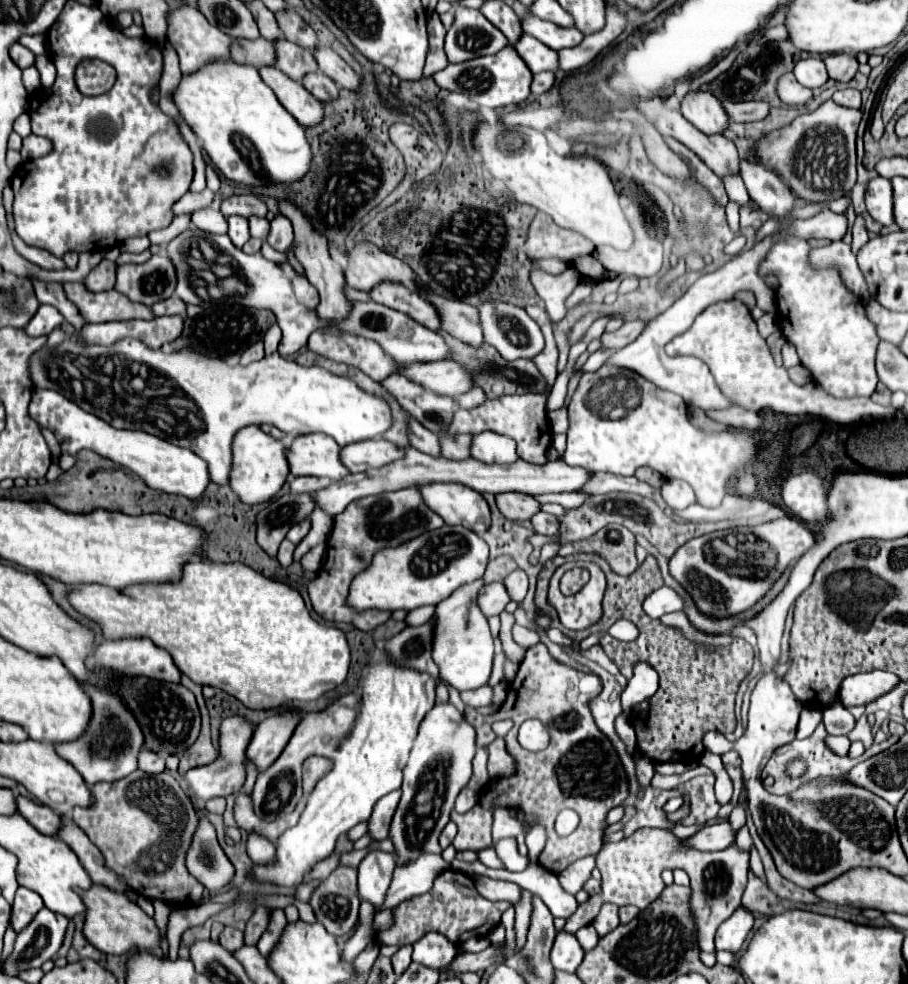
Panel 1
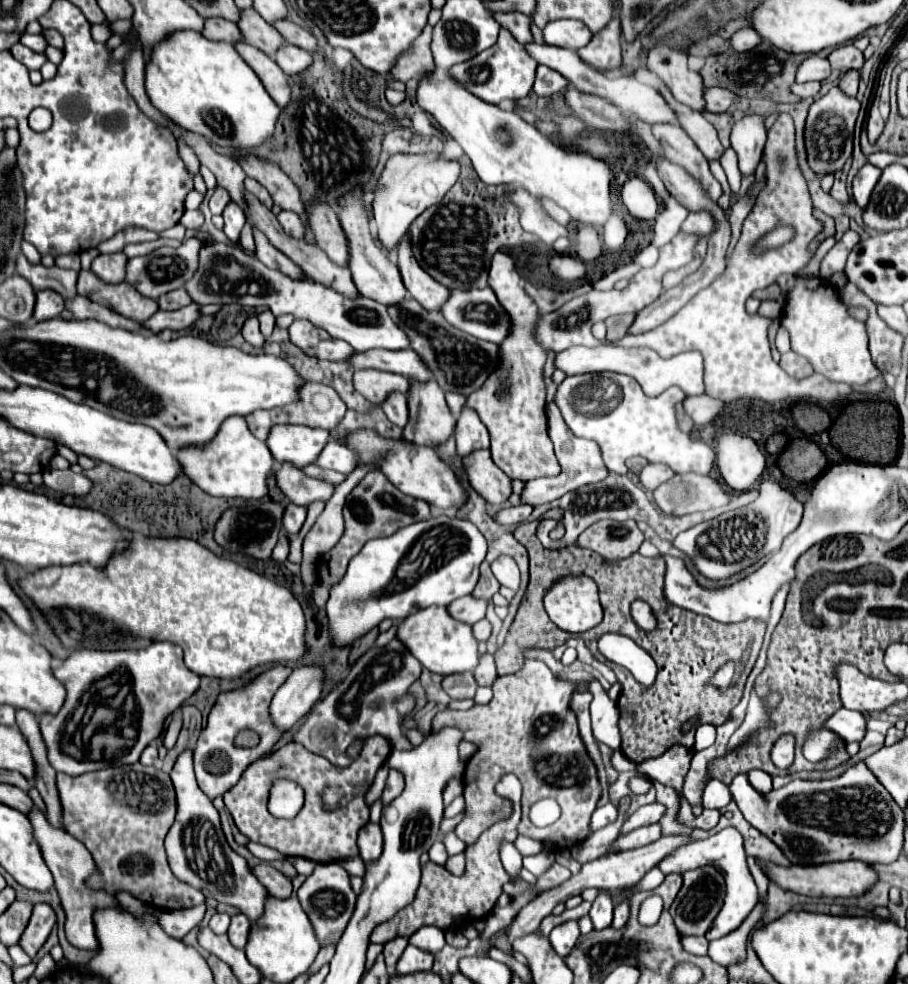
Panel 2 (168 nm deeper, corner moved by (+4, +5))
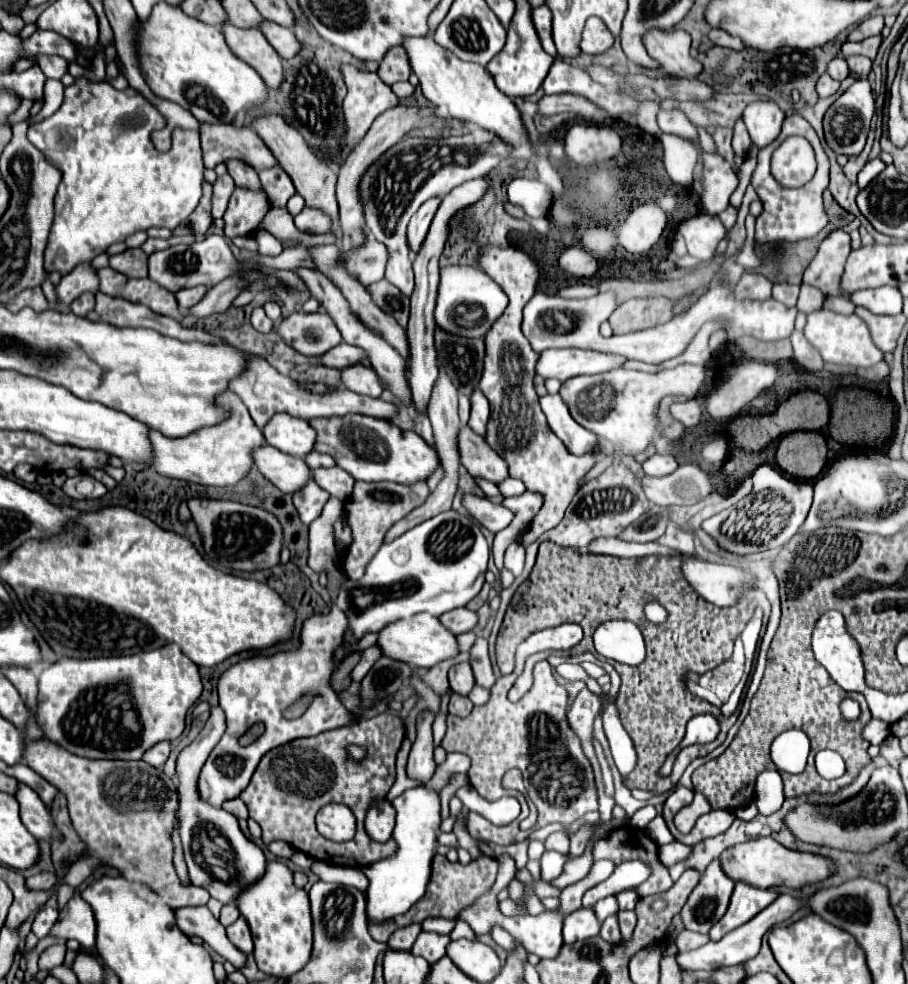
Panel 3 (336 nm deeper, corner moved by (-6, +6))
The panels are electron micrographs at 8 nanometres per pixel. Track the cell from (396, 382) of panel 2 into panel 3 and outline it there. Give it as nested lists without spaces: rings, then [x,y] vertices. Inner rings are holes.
[[[360,364],[348,366],[342,370],[340,378],[342,378],[342,384],[352,392],[372,396],[372,398],[378,398],[382,394],[382,386],[378,382],[376,372],[366,366],[360,366]]]

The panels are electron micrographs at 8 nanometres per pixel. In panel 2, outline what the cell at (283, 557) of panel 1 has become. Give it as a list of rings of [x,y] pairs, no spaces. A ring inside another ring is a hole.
[[[282,533],[282,535],[280,535],[280,539],[278,539],[278,543],[276,543],[276,547],[274,547],[272,559],[282,563],[282,561],[286,561],[286,557],[288,557],[288,537]]]

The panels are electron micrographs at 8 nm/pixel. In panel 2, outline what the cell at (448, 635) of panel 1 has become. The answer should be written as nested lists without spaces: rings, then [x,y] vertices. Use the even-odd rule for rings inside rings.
[[[444,605],[440,607],[426,607],[422,611],[416,611],[414,615],[406,617],[398,625],[398,635],[404,643],[408,643],[410,651],[414,651],[414,657],[430,671],[438,675],[454,675],[464,671],[474,671],[480,655],[478,655],[478,639],[474,637],[472,625],[462,623],[454,619]]]

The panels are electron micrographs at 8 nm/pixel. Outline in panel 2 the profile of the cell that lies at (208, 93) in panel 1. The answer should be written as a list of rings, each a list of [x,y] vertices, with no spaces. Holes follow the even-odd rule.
[[[196,31],[174,35],[170,43],[162,43],[162,47],[154,47],[152,51],[152,59],[146,67],[146,93],[158,111],[164,111],[176,125],[206,137],[212,145],[246,153],[274,139],[280,109],[264,89],[258,75],[244,63],[230,43],[214,43]]]

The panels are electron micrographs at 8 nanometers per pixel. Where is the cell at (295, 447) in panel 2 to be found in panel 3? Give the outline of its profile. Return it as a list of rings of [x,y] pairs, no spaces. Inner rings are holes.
[[[276,414],[270,418],[270,422],[266,422],[266,426],[262,428],[262,434],[268,444],[292,456],[304,458],[308,452],[314,450],[316,432],[308,428],[306,420],[302,418]]]

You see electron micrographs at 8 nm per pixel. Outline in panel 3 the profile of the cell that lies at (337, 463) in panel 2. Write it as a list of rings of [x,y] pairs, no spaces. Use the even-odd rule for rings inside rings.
[[[314,450],[304,458],[304,462],[306,462],[306,466],[308,466],[310,470],[316,470],[316,468],[320,468],[320,466],[324,466],[324,468],[328,468],[328,466],[336,466],[334,458],[330,458],[328,454],[314,452]]]

